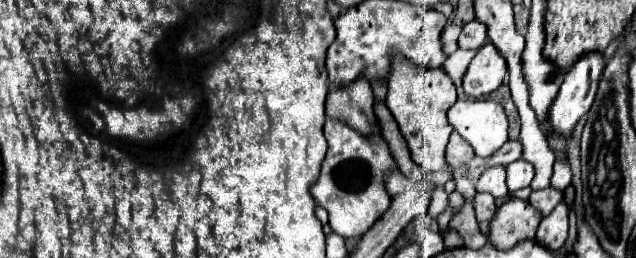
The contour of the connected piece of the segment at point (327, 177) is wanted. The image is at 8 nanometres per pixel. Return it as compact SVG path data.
M326 119L324 135L328 141L328 153L322 161L320 177L312 185L312 197L328 211L328 223L340 237L362 237L388 209L390 197L384 189L384 175L388 169L396 169L388 145L382 135L364 137L340 121Z

